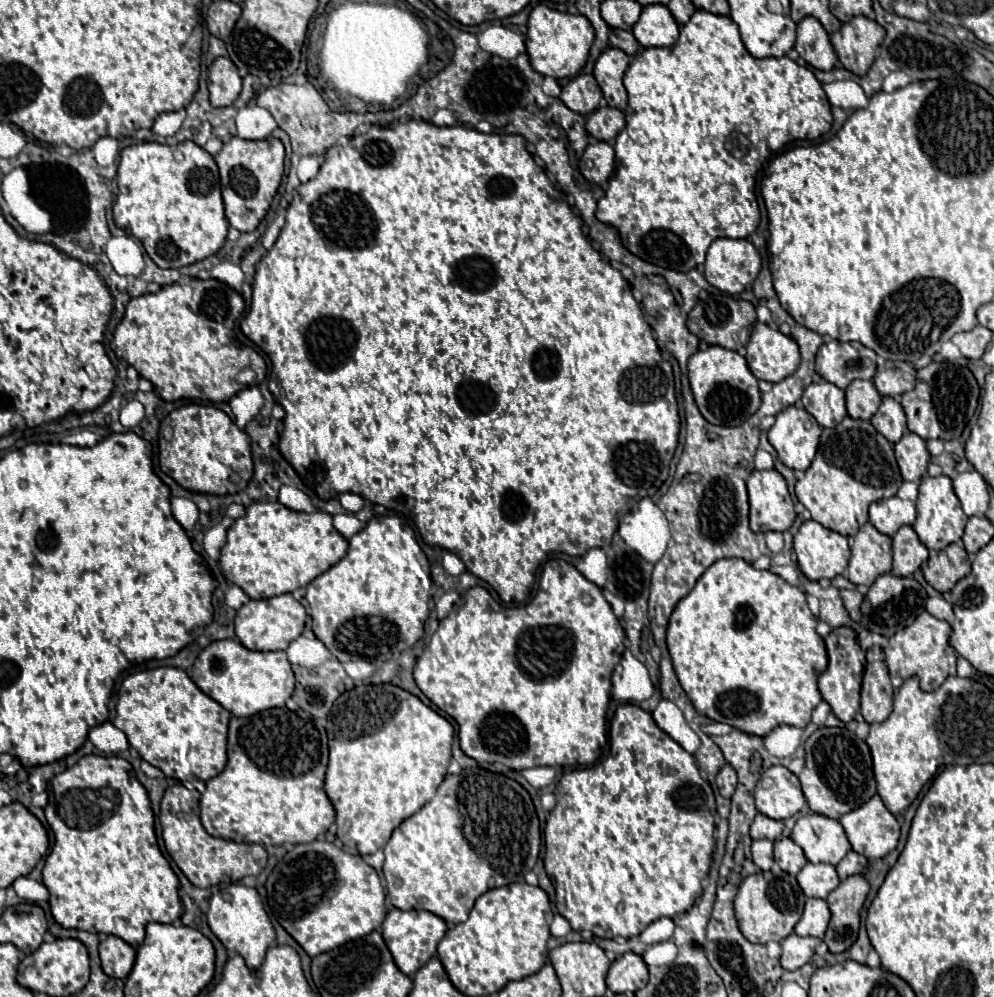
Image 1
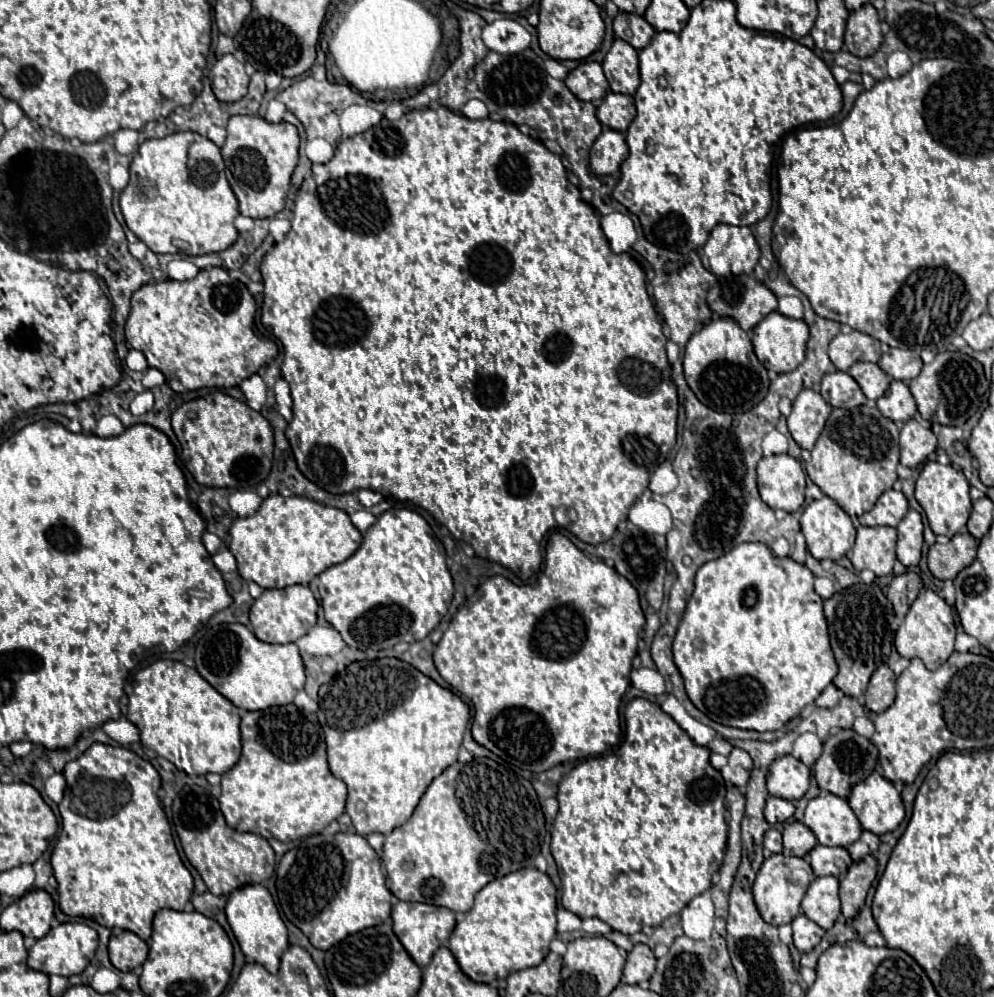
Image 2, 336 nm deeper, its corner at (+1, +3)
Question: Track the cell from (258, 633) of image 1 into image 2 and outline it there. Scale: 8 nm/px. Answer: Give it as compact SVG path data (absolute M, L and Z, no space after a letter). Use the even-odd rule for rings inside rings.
M292 585L284 589L266 589L250 607L250 623L254 635L264 643L292 643L306 635L316 625L318 601L306 585Z

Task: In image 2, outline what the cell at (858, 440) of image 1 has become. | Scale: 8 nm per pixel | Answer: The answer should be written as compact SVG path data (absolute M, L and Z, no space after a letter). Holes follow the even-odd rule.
M874 405L832 409L824 431L814 445L812 459L806 463L806 473L840 509L850 517L860 517L874 507L884 491L892 489L898 479L898 457L898 427L894 421L882 417Z

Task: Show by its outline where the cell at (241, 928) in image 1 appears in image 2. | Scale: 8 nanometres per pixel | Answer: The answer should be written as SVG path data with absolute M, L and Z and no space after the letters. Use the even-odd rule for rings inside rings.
M246 885L246 887L234 889L226 901L226 919L242 953L250 961L266 967L268 973L276 973L280 965L280 955L288 947L288 931L284 921L278 915L278 909L274 905L270 891L264 885Z

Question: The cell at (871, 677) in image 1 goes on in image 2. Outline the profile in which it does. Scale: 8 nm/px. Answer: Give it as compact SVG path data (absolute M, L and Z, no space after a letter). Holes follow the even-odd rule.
M882 663L870 677L870 683L868 683L868 689L864 695L866 709L870 709L872 713L886 711L894 703L894 697L896 697L894 681L896 681L896 675L892 673L892 669L886 663Z

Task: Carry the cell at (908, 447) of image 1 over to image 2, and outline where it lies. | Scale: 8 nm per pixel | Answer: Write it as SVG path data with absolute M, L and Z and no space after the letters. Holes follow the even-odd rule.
M914 419L906 421L900 431L900 463L904 467L920 467L936 451L936 435Z

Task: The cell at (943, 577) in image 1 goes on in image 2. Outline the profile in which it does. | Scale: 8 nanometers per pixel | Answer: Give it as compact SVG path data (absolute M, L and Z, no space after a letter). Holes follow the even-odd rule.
M958 533L950 539L938 539L928 551L928 569L940 579L954 579L970 561L974 561L978 541L970 533Z

